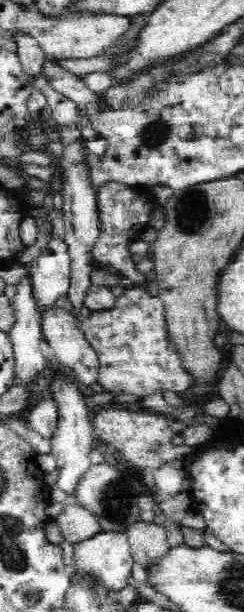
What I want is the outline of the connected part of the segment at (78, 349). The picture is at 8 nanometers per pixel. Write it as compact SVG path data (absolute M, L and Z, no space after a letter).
M52 305L41 311L43 337L54 350L60 366L74 370L83 385L97 381L99 359L70 312Z

